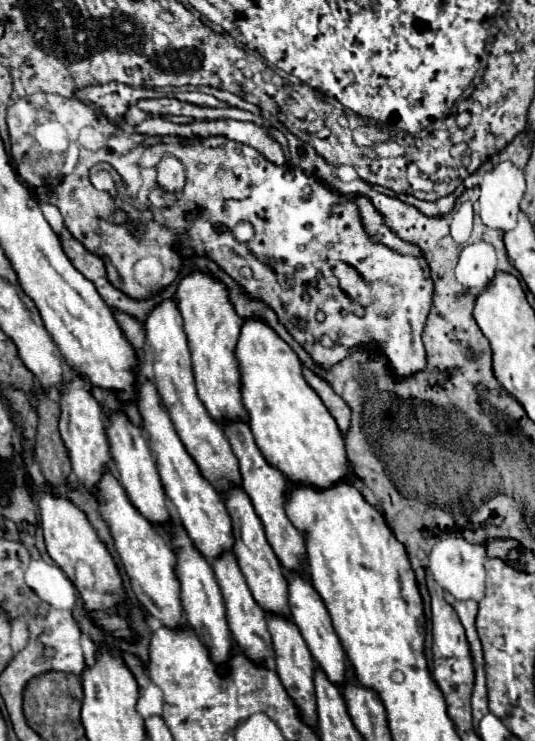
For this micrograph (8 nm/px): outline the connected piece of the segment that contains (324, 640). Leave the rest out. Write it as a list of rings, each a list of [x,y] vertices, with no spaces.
[[[287,574],[287,580],[291,584],[291,618],[293,622],[297,624],[303,640],[307,642],[309,646],[309,652],[313,656],[313,660],[319,664],[319,668],[325,672],[325,676],[329,678],[329,682],[337,684],[337,686],[343,686],[347,682],[347,658],[345,658],[345,652],[343,652],[343,646],[331,626],[331,618],[327,614],[327,608],[323,604],[323,600],[319,600],[319,594],[315,592],[315,588],[311,586],[311,582],[307,578],[303,578],[301,574]]]

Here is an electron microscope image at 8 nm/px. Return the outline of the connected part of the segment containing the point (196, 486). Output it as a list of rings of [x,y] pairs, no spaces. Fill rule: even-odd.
[[[143,380],[139,388],[139,412],[145,422],[149,444],[153,452],[157,454],[157,468],[159,468],[165,494],[173,502],[187,536],[193,540],[193,546],[199,550],[201,556],[209,560],[215,560],[215,556],[223,556],[223,552],[233,552],[235,536],[231,532],[231,518],[225,508],[225,502],[219,496],[219,492],[201,476],[197,464],[191,460],[191,456],[183,448],[183,442],[179,440],[175,426],[171,424],[171,418],[167,416],[159,400],[157,388],[149,380]]]

